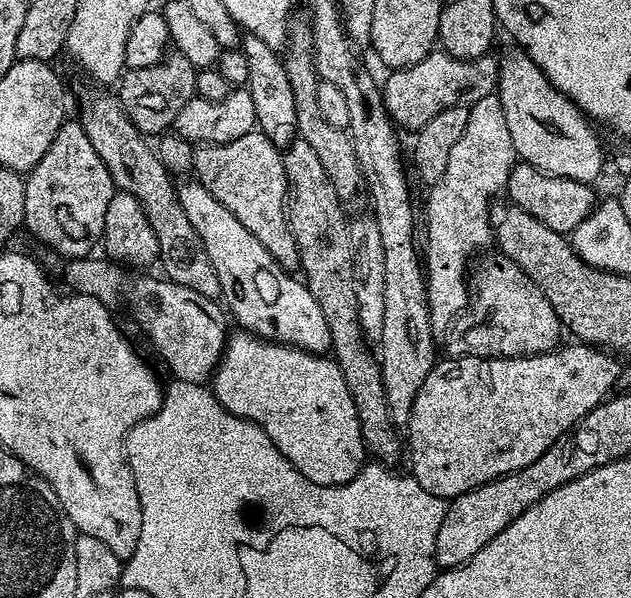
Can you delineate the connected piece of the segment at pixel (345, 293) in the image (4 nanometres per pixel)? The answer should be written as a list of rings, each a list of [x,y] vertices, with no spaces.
[[[297,139],[284,150],[285,178],[287,179],[287,212],[289,226],[297,240],[301,255],[300,272],[309,286],[311,295],[319,303],[319,311],[323,311],[323,319],[327,319],[327,327],[331,331],[331,356],[343,371],[343,379],[347,379],[347,387],[355,399],[355,411],[361,420],[361,434],[365,440],[365,448],[370,458],[381,463],[402,460],[403,437],[398,426],[394,425],[381,378],[381,366],[378,358],[368,349],[366,338],[361,332],[359,311],[355,303],[355,275],[353,274],[353,244],[349,230],[350,218],[345,217],[346,206],[337,198],[331,179],[327,179],[327,171],[323,171],[323,163],[319,163],[319,155],[311,148],[311,143]]]

